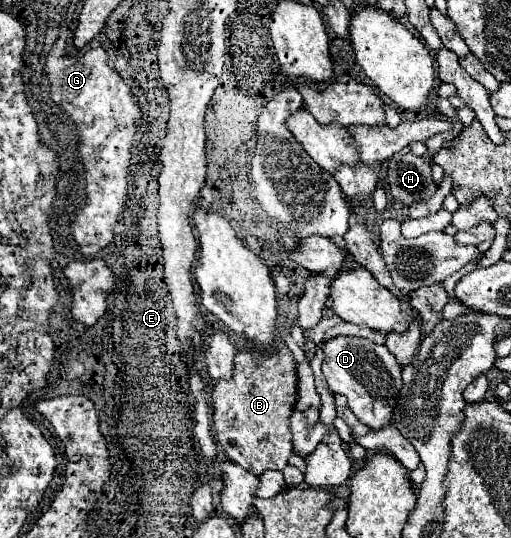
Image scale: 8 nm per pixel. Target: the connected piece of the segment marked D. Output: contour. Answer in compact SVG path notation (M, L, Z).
M339 335L325 343L323 347L323 375L333 393L341 393L347 397L351 411L357 415L361 423L371 429L381 429L391 421L391 411L395 399L401 389L401 367L397 359L387 351L385 345L377 345L365 337L349 337Z

